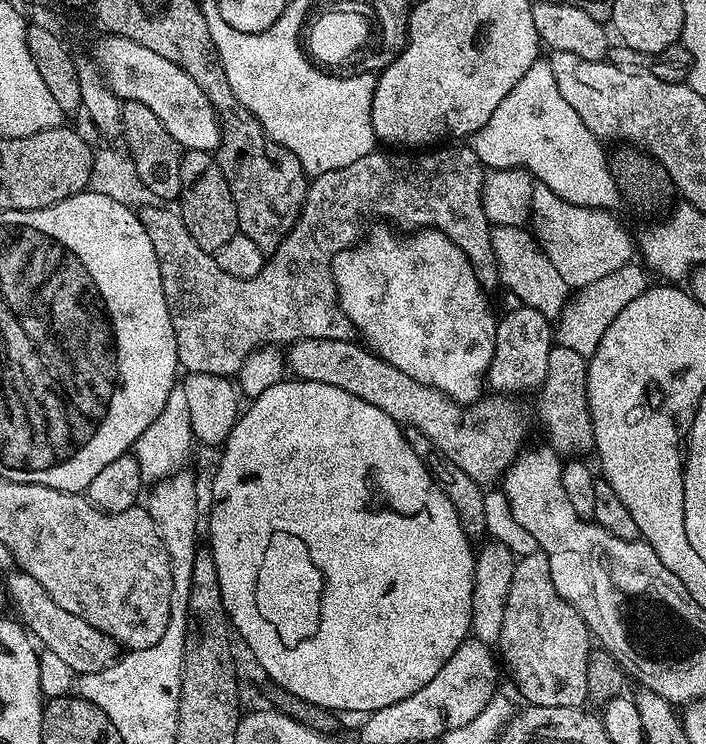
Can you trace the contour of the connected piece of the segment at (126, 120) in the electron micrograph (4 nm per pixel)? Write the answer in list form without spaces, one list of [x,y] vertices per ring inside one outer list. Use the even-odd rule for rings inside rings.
[[[126,100],[121,103],[120,131],[123,147],[137,168],[137,176],[160,202],[172,202],[180,195],[180,158],[182,149],[179,142],[158,122],[158,117],[142,102]]]

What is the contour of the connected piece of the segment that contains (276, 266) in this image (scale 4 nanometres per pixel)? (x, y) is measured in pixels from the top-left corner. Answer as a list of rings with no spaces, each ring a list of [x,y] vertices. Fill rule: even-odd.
[[[440,146],[435,150],[417,151],[416,160],[408,156],[411,155],[396,150],[374,150],[366,154],[366,158],[358,158],[358,162],[342,166],[342,170],[330,170],[315,177],[308,185],[306,202],[292,231],[265,259],[262,270],[254,274],[254,278],[245,280],[226,274],[226,270],[218,266],[215,255],[202,250],[202,246],[194,242],[179,211],[172,209],[171,212],[168,206],[141,207],[138,212],[140,221],[146,234],[150,234],[150,243],[160,263],[164,297],[170,322],[174,326],[175,358],[179,367],[185,373],[232,378],[237,375],[247,356],[264,345],[291,346],[300,340],[318,338],[352,340],[354,329],[350,318],[346,318],[340,309],[340,297],[336,295],[336,284],[332,280],[332,257],[344,248],[353,247],[361,239],[360,227],[364,224],[364,216],[385,216],[393,220],[388,222],[400,230],[437,228],[466,253],[485,289],[497,287],[498,273],[492,249],[493,225],[483,209],[486,168],[476,157],[475,150],[471,146]]]

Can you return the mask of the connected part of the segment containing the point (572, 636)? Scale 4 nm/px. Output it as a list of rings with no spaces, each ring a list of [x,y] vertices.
[[[538,550],[529,556],[519,557],[514,578],[510,582],[510,594],[506,598],[506,618],[502,618],[498,652],[501,652],[499,655],[502,657],[503,667],[504,664],[508,667],[508,672],[512,675],[517,690],[525,696],[525,701],[538,706],[585,707],[588,700],[586,666],[588,655],[593,650],[594,640],[588,625],[579,616],[578,610],[555,592],[554,582],[551,581],[550,562],[544,553]]]

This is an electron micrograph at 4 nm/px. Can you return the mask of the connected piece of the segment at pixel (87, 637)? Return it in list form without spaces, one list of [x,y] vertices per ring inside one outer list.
[[[12,570],[7,573],[6,579],[8,579],[6,581],[8,599],[11,607],[16,607],[15,615],[19,623],[23,624],[37,641],[40,639],[47,651],[58,654],[58,658],[66,662],[72,673],[85,676],[116,663],[118,659],[116,641],[102,634],[100,630],[94,630],[94,626],[78,618],[78,614],[70,614],[70,610],[62,610],[62,606],[58,606],[54,598],[50,598],[50,594],[42,590],[42,585],[34,577],[19,570]]]

